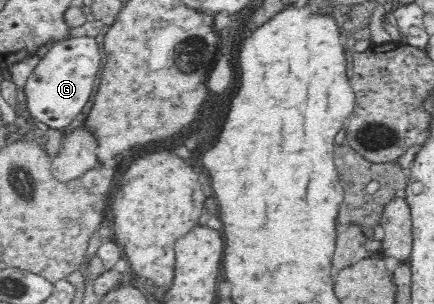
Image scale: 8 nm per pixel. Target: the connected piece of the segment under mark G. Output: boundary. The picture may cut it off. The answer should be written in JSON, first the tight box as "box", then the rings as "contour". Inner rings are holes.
{"box":[24,36,100,130],"contour":[[[82,36],[66,39],[50,48],[29,75],[24,86],[27,115],[50,128],[62,130],[88,103],[96,73],[100,69],[100,45],[94,37]]]}

